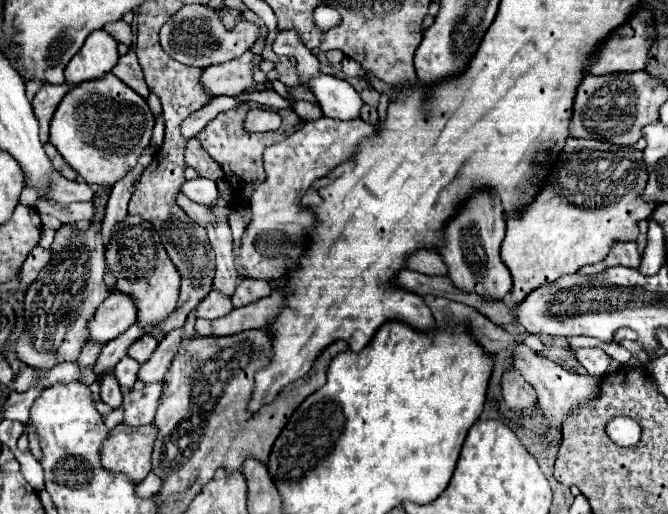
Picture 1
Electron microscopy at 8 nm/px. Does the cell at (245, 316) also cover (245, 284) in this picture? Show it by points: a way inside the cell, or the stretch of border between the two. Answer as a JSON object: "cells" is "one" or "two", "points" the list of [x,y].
{"cells":"two","points":[[235,308],[247,307],[248,305],[251,305],[252,303],[255,303],[256,301],[263,299],[264,297],[270,296],[273,291]]}

